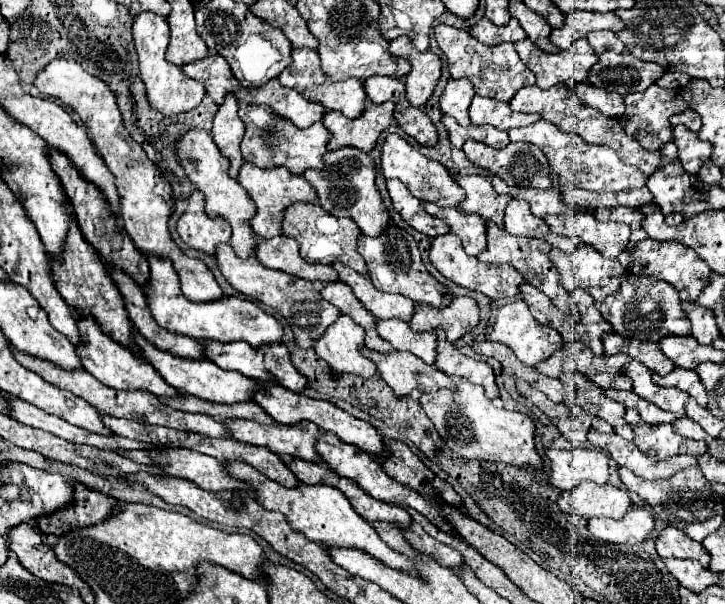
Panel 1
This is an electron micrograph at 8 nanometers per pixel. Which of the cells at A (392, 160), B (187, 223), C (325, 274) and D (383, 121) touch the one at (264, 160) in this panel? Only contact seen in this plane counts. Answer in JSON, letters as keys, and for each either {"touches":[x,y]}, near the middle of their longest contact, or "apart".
{"A":"apart","B":"apart","C":"apart","D":{"touches":[329,132]}}

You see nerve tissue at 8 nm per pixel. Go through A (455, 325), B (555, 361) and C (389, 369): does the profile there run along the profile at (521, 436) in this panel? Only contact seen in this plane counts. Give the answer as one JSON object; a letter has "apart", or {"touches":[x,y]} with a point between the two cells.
{"A":"apart","B":"apart","C":{"touches":[443,387]}}

